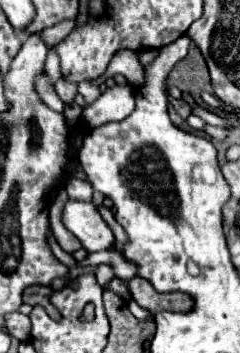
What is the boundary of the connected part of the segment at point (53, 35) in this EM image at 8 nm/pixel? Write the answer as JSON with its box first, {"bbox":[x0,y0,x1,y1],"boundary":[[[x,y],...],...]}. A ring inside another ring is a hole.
{"bbox":[36,20,74,48],"boundary":[[[64,20],[64,22],[60,22],[60,24],[52,26],[52,28],[46,28],[46,30],[36,32],[36,34],[42,36],[42,40],[46,42],[48,48],[52,48],[54,44],[62,42],[72,32],[72,28],[74,28],[74,20]]]}

